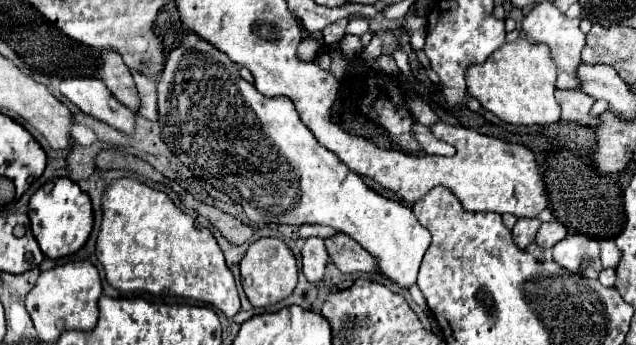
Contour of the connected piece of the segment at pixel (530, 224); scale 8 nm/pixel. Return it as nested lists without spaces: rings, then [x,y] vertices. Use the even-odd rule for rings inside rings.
[[[520,218],[516,222],[516,226],[512,228],[512,238],[514,238],[516,246],[518,248],[526,248],[530,242],[534,242],[540,224],[542,222],[538,218]]]

